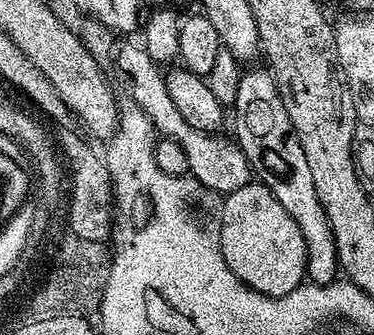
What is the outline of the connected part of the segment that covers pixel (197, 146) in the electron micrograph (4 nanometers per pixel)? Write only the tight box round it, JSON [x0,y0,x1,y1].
[114,42,253,197]

